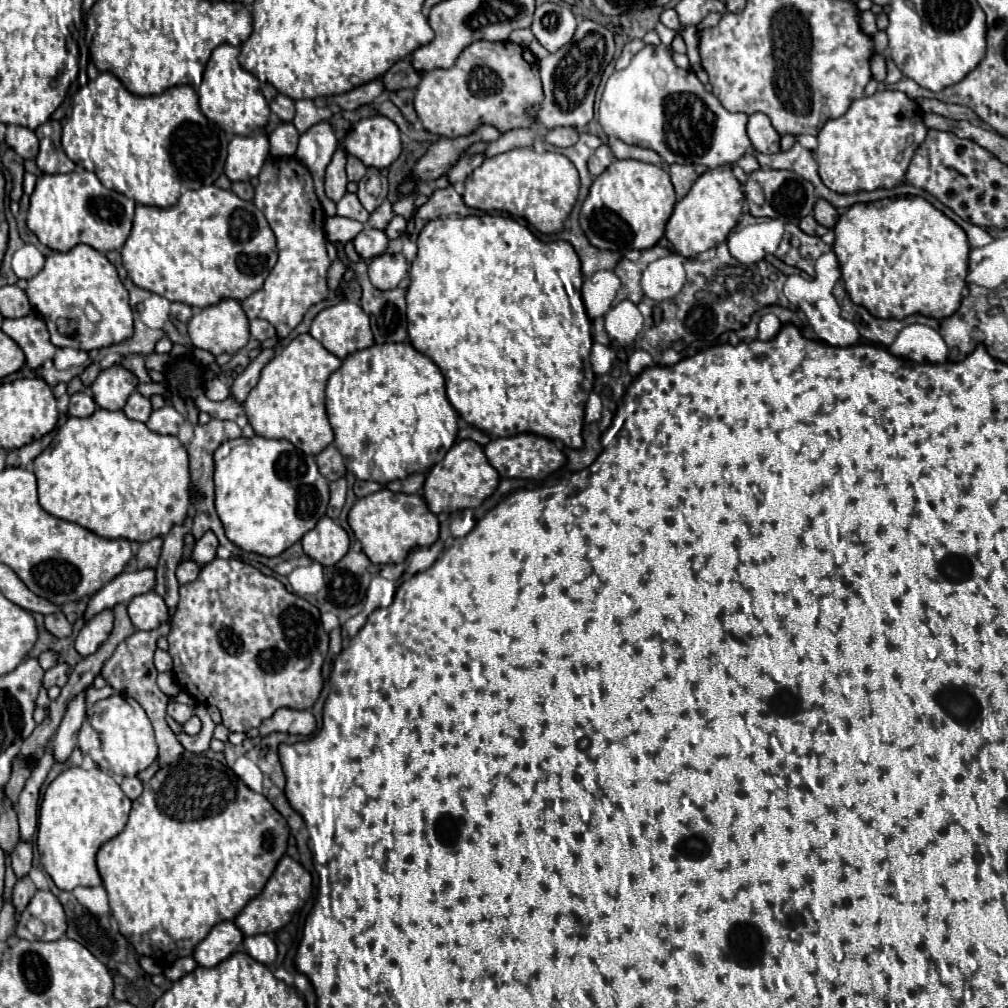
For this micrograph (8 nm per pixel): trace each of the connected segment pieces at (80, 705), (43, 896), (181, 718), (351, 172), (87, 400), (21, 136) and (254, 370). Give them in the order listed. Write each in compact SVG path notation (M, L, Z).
M83 689L69 705L65 711L65 717L55 733L55 741L53 741L53 755L55 761L65 761L71 751L77 747L77 735L81 729L81 723L85 719L87 713L87 701L85 701L85 693L87 689Z
M37 891L27 905L27 913L45 923L43 941L55 941L65 935L67 921L59 899L51 891Z
M169 703L169 707L167 707L167 713L179 723L179 725L183 725L191 715L193 715L193 707L189 707L189 705L183 705L183 703Z
M349 155L349 159L347 159L347 179L357 183L363 175L365 175L365 165L357 157Z
M75 393L75 395L71 395L71 403L69 403L69 411L67 413L71 417L89 417L89 415L95 413L95 409L97 409L97 405L95 405L91 395Z
M7 125L7 145L15 149L17 155L23 159L35 159L39 153L39 139L37 135L21 125Z
M277 345L271 347L271 349L263 349L263 351L257 355L257 359L253 359L253 361L247 365L247 369L235 377L233 387L231 387L231 393L233 393L233 397L235 397L239 403L243 403L245 397L247 397L247 393L257 385L259 375L261 375L261 369L275 357L275 349L277 349Z

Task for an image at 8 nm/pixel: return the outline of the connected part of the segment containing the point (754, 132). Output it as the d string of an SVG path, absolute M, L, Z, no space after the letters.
M753 113L749 117L747 135L759 153L779 153L781 151L779 147L781 135L769 123L769 117L765 113Z

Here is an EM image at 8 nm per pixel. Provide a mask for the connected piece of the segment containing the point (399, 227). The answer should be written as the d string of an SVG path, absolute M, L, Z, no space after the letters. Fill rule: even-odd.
M395 215L395 217L391 219L391 223L387 225L385 233L387 233L387 237L389 237L389 239L397 239L401 233L405 233L405 227L407 227L407 221L405 221L405 217L401 217L401 215Z

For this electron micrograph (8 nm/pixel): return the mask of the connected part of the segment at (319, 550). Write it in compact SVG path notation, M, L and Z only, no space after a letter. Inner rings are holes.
M325 515L309 533L303 535L301 545L311 559L327 567L337 563L347 553L349 535L341 525L337 525L333 519Z

